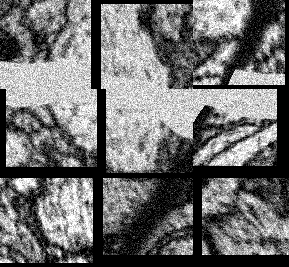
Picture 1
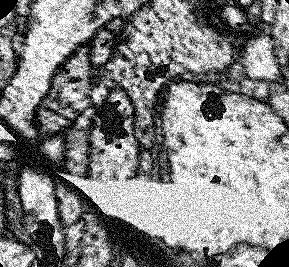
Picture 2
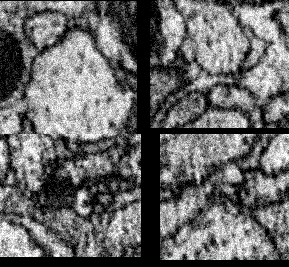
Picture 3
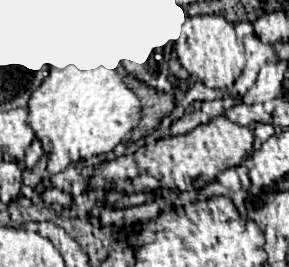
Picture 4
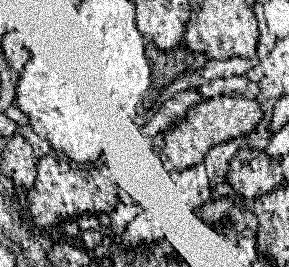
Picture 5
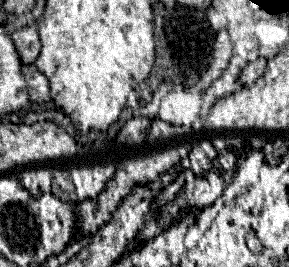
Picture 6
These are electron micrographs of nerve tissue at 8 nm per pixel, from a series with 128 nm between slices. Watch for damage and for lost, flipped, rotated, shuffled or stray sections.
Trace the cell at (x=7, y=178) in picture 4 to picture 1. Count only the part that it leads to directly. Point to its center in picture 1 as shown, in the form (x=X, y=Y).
(x=15, y=150)

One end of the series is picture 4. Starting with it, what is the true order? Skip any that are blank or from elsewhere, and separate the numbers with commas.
4, 3, 5, 1, 2, 6

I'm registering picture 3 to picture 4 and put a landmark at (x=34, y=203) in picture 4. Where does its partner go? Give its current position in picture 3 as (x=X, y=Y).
(x=28, y=192)

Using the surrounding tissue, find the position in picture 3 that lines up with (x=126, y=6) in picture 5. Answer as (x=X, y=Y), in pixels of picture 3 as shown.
(x=95, y=30)

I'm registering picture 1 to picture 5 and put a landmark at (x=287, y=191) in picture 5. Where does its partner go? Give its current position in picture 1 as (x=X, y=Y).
(x=246, y=187)

